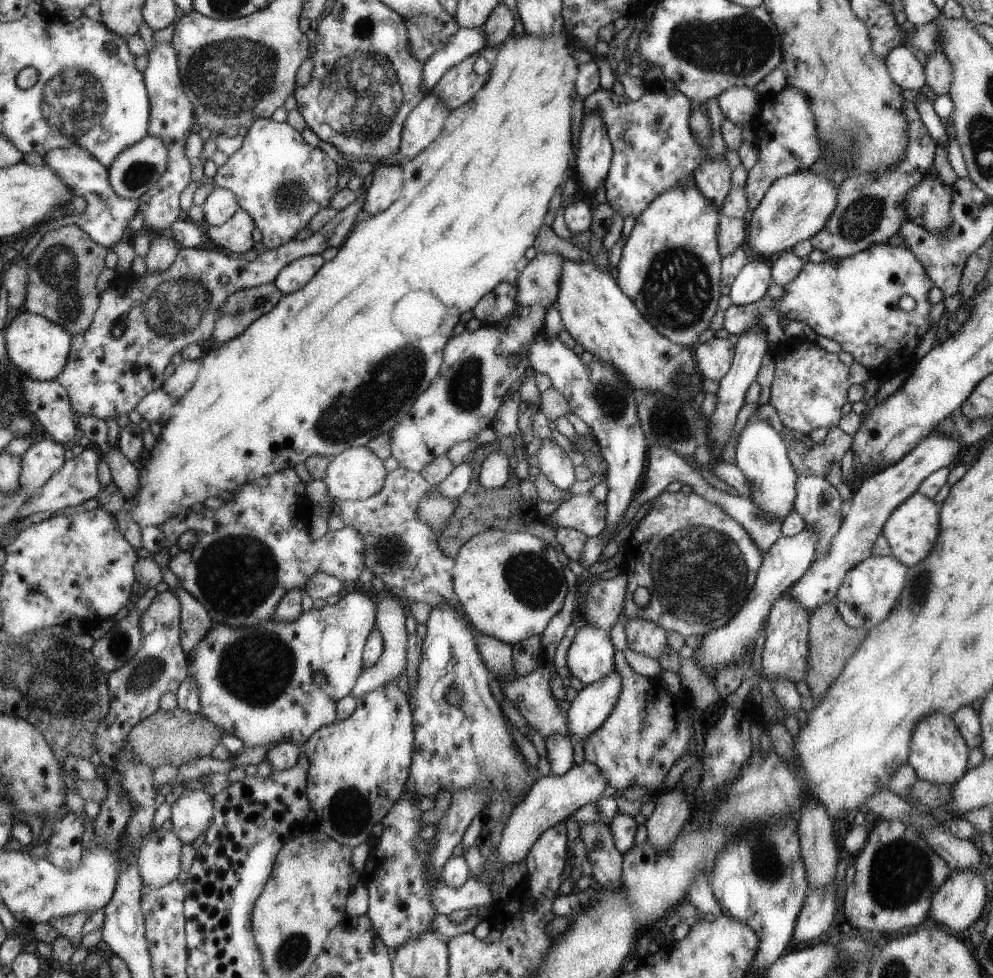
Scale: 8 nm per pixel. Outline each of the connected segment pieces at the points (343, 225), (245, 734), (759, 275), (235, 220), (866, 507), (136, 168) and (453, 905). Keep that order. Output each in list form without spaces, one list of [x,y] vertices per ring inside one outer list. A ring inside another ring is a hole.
[[[366,186],[360,190],[359,198],[347,209],[337,212],[337,216],[321,230],[307,240],[296,240],[285,243],[274,249],[260,252],[256,260],[248,262],[245,258],[224,256],[217,250],[199,249],[198,247],[181,247],[174,263],[164,271],[134,274],[118,274],[110,287],[101,294],[101,308],[96,314],[95,322],[86,333],[73,336],[72,353],[62,375],[56,379],[71,395],[73,408],[78,416],[91,415],[98,419],[119,419],[135,410],[148,394],[162,388],[164,368],[172,360],[172,354],[181,352],[192,343],[204,344],[211,338],[219,318],[219,311],[229,297],[240,290],[258,287],[275,281],[287,265],[307,257],[321,255],[329,247],[342,247],[344,241],[354,229],[358,213],[363,210]],[[227,275],[227,284],[222,285],[220,278]]]
[[[352,592],[352,594],[342,596],[333,606],[327,604],[324,608],[320,608],[320,610],[312,608],[308,612],[303,611],[296,619],[286,623],[277,622],[272,618],[254,627],[239,627],[235,629],[221,623],[213,624],[209,634],[206,634],[206,637],[191,654],[191,661],[189,662],[191,672],[189,676],[194,680],[195,686],[199,691],[199,714],[210,720],[222,731],[238,737],[244,743],[244,747],[270,745],[272,748],[272,746],[281,741],[291,741],[303,746],[308,741],[308,738],[311,738],[313,733],[316,733],[316,730],[323,729],[335,721],[338,700],[351,694],[351,691],[355,689],[356,682],[359,681],[359,677],[363,674],[362,648],[365,648],[364,642],[367,642],[371,631],[376,628],[376,618],[378,617],[376,615],[376,606],[377,604],[374,604],[366,596],[366,593]],[[317,674],[324,675],[326,679],[326,686],[324,688],[317,686],[316,682],[314,682]]]
[[[759,258],[748,262],[734,280],[729,293],[732,303],[737,306],[752,305],[760,301],[766,294],[770,282],[770,266],[766,259]]]
[[[239,209],[225,224],[210,226],[208,236],[214,243],[232,253],[242,255],[254,247],[252,232],[256,227],[255,219],[250,213]]]
[[[936,430],[921,441],[899,462],[885,467],[871,477],[862,480],[862,486],[854,492],[852,501],[847,505],[841,528],[831,539],[828,552],[818,557],[794,585],[787,589],[786,597],[799,603],[811,614],[820,606],[834,602],[847,574],[861,561],[872,556],[875,541],[883,533],[888,518],[919,489],[924,478],[941,467],[948,466],[959,454],[962,445]]]
[[[148,134],[115,160],[111,167],[111,180],[116,191],[123,197],[140,198],[158,184],[159,179],[167,173],[168,164],[169,146],[162,138]]]
[[[470,878],[461,888],[447,886],[442,880],[433,891],[432,902],[439,914],[450,915],[453,911],[473,909],[492,903],[489,886]]]

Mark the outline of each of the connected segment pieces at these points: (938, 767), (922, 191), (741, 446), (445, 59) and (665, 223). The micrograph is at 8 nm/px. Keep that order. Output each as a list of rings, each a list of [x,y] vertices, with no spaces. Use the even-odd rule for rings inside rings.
[[[933,711],[923,717],[911,735],[910,750],[906,762],[916,771],[919,780],[954,786],[967,773],[970,748],[950,715]]]
[[[936,175],[927,177],[918,187],[908,192],[908,198],[905,201],[907,218],[916,222],[920,227],[930,230],[932,234],[943,235],[943,232],[952,223],[951,201],[951,186],[946,186]]]
[[[757,403],[759,407],[752,412],[752,416],[748,418],[744,430],[738,437],[736,465],[744,472],[749,484],[752,485],[750,498],[756,501],[765,512],[783,520],[794,509],[795,497],[798,493],[795,487],[799,481],[799,475],[791,462],[783,436],[776,432],[776,428],[768,424],[767,418],[764,420],[762,416],[758,416],[762,405]]]
[[[481,27],[459,30],[423,64],[423,81],[420,89],[424,94],[432,91],[443,75],[453,66],[477,51],[489,46],[487,34]]]
[[[680,182],[680,185],[661,193],[635,218],[636,225],[632,228],[622,258],[614,271],[619,286],[632,298],[648,323],[678,345],[690,347],[690,344],[694,344],[696,336],[708,326],[714,312],[718,311],[716,302],[720,298],[722,260],[719,250],[721,210],[698,187]]]

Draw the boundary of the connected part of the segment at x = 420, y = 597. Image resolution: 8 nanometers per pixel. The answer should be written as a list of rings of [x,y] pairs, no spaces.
[[[398,467],[396,470],[388,472],[388,477],[380,493],[364,501],[333,501],[331,512],[344,522],[345,527],[351,527],[363,536],[364,567],[370,569],[375,577],[379,577],[383,581],[384,587],[391,596],[403,600],[405,603],[424,601],[431,607],[450,601],[461,613],[464,613],[454,590],[454,561],[443,554],[438,544],[435,528],[430,523],[423,521],[417,513],[420,502],[426,499],[434,488],[436,486],[429,484],[421,473]]]

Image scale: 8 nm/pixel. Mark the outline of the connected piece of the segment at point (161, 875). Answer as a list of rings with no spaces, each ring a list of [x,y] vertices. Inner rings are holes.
[[[162,827],[151,832],[138,850],[137,868],[144,884],[164,887],[181,872],[183,843],[171,830]]]

